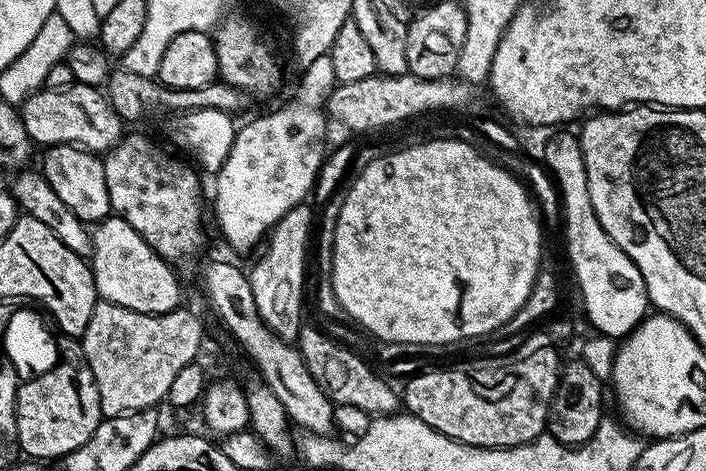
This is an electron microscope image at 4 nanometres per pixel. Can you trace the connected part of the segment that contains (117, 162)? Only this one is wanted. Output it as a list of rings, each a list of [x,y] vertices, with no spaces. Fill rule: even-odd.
[[[131,134],[120,139],[103,157],[112,212],[130,222],[141,238],[169,262],[198,255],[204,244],[201,173],[187,159],[184,160],[164,152],[163,146],[148,136]]]

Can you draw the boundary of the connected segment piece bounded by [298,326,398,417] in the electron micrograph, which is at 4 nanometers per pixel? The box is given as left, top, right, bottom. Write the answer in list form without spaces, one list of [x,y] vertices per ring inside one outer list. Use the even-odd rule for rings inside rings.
[[[301,327],[298,347],[306,370],[318,382],[333,405],[345,404],[348,408],[357,408],[360,412],[372,412],[377,417],[395,413],[398,408],[398,392],[391,388],[380,376],[368,369],[368,364],[360,356],[355,356],[348,348],[343,348],[336,340],[331,340],[324,332],[316,328]],[[397,404],[397,408],[396,408]]]

